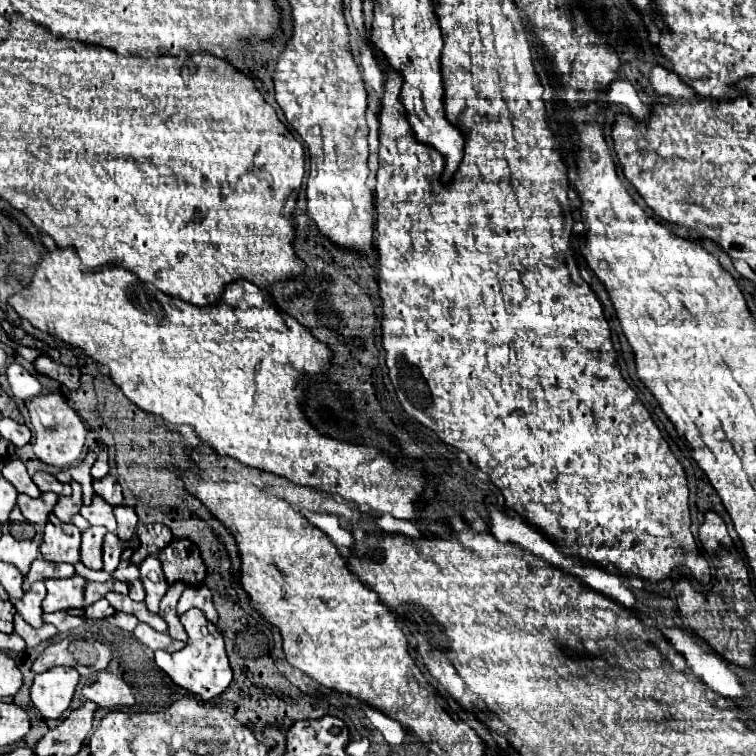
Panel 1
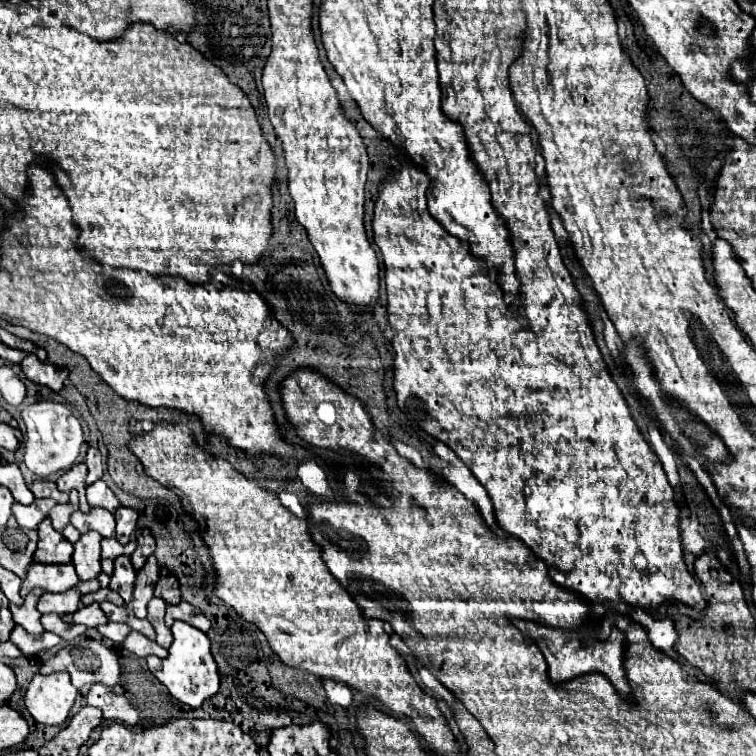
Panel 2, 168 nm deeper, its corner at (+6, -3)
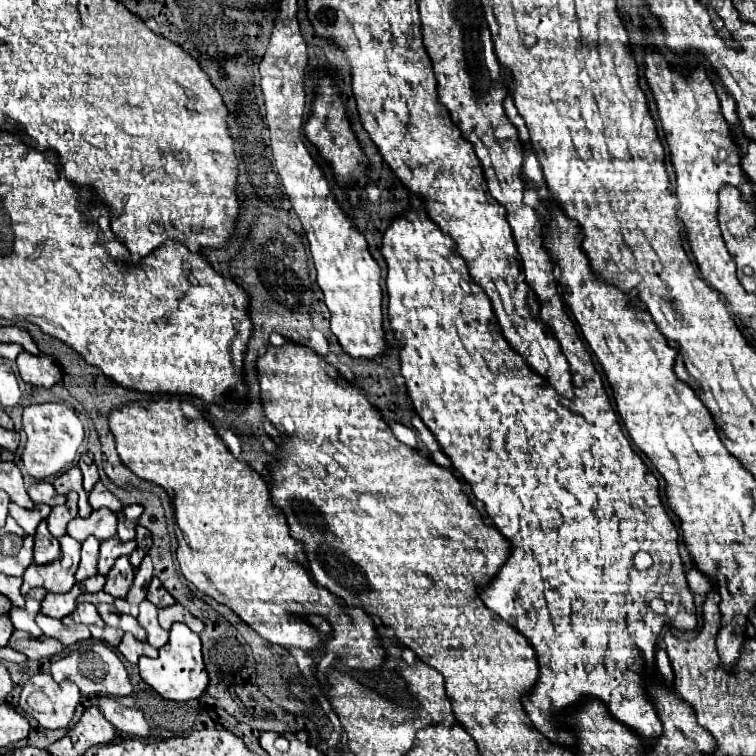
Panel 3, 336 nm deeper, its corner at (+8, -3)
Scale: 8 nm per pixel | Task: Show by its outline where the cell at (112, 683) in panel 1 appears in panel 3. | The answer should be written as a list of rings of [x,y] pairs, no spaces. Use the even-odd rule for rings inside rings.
[[[100,697],[98,703],[104,717],[120,731],[130,737],[150,737],[150,725],[138,709],[130,709],[114,697]]]

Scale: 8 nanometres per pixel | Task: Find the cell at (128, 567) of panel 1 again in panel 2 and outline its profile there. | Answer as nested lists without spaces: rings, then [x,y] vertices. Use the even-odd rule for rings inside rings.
[[[116,557],[114,561],[114,573],[110,577],[110,589],[118,591],[126,603],[132,601],[132,587],[134,587],[136,571],[130,563],[130,557]]]

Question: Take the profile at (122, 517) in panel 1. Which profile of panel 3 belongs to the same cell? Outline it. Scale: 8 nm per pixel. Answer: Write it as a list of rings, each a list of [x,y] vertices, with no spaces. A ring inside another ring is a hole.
[[[126,505],[118,511],[118,539],[130,541],[136,537],[136,525],[142,515],[142,505]]]

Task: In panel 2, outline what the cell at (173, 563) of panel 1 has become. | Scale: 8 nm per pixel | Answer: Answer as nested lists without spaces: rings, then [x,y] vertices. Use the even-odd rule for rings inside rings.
[[[166,567],[160,569],[160,579],[156,583],[154,595],[166,599],[170,605],[178,605],[178,601],[182,601],[178,579],[174,577],[174,573],[170,573],[170,569],[166,569]]]

